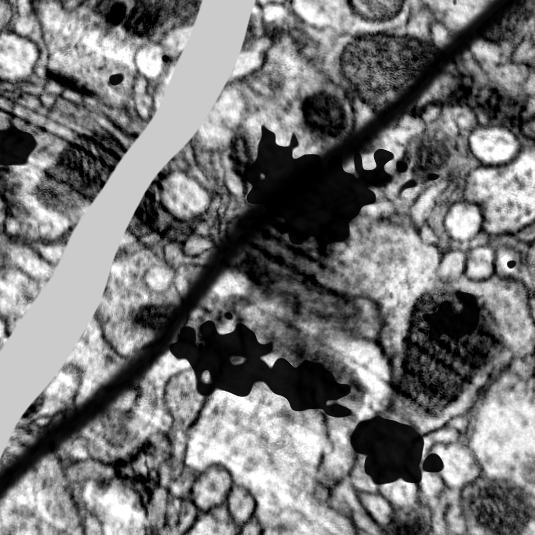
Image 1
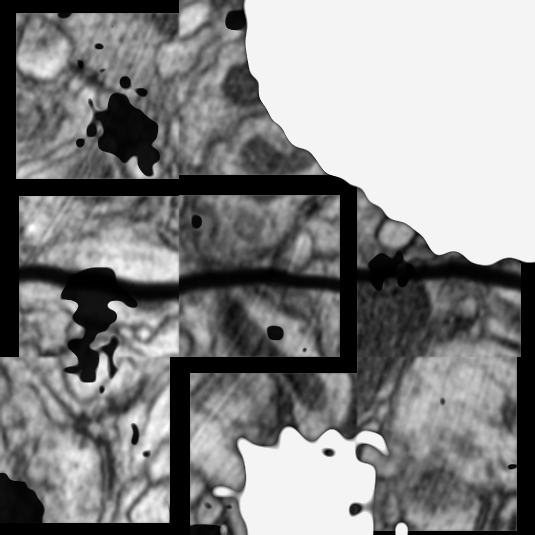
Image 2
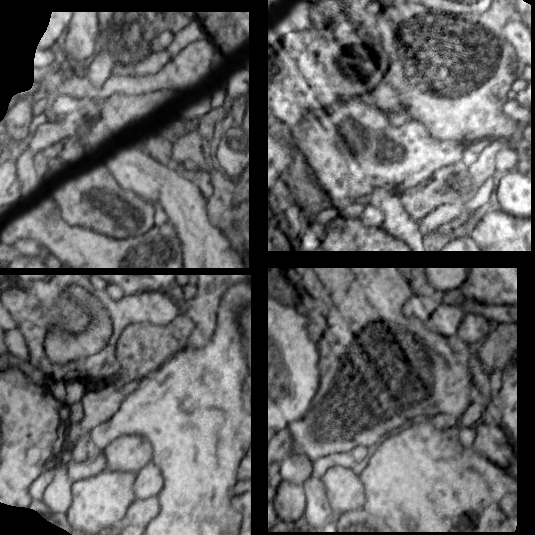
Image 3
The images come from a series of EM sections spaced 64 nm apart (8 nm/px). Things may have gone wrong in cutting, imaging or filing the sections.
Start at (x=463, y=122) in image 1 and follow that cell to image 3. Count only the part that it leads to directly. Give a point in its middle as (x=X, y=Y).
(x=506, y=159)

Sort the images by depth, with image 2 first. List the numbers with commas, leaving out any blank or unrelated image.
2, 3, 1

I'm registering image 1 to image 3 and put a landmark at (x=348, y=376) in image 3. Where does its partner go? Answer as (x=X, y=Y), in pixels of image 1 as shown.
(x=417, y=356)

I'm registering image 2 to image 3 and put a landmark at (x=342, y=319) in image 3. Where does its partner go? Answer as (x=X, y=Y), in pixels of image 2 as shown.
(x=330, y=306)

